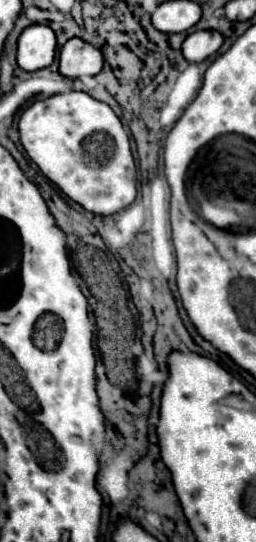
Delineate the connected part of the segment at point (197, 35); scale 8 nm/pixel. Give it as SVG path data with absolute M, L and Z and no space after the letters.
M199 30L199 32L193 32L185 38L181 52L187 62L195 64L195 62L203 62L205 58L213 56L221 48L221 44L223 44L223 38L219 32Z

